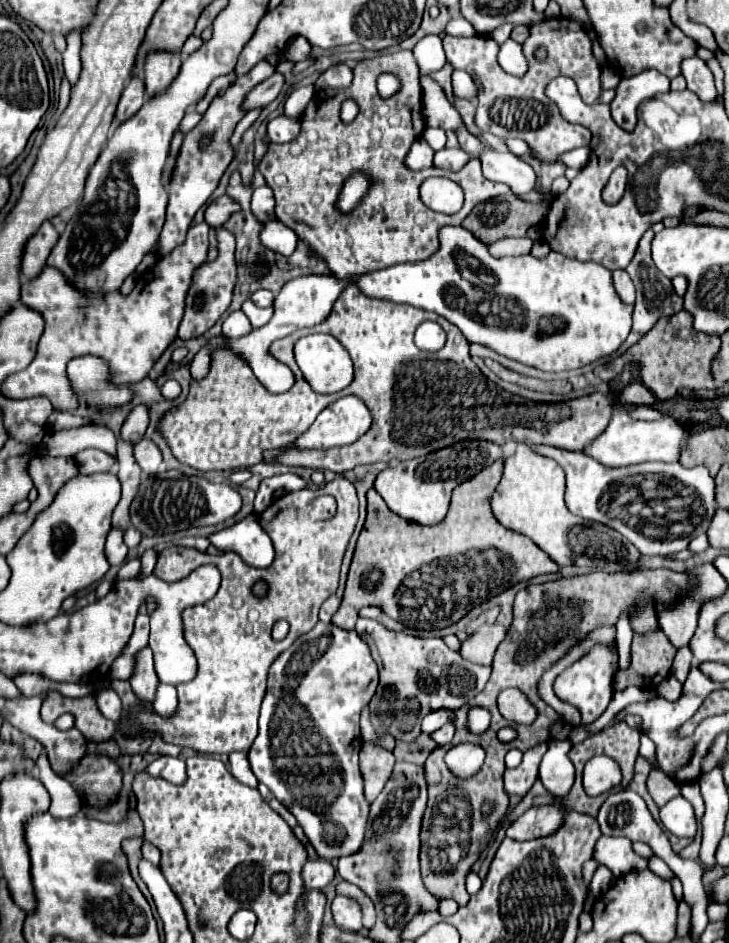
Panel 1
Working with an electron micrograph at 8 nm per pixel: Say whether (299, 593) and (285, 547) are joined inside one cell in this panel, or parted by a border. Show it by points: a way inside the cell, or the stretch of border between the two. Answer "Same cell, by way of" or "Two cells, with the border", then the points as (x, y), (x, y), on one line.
Same cell, by way of (291, 570), (296, 559)

